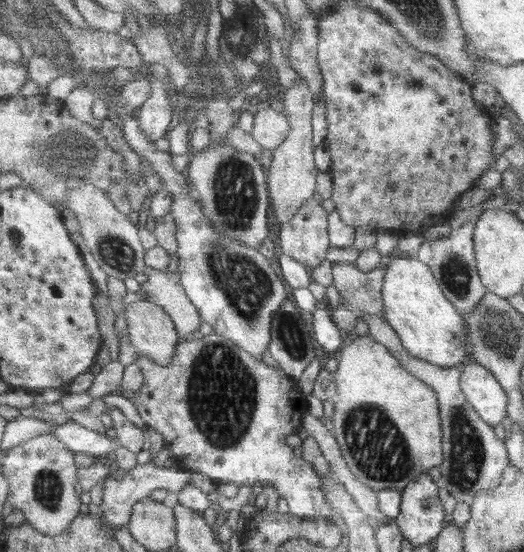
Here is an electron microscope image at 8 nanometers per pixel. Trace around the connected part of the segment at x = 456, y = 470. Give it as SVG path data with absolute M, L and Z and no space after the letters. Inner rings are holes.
M359 314L369 330L368 337L385 347L386 351L415 379L419 379L435 394L441 419L442 463L439 465L441 480L438 485L445 488L456 502L471 505L474 495L482 489L497 487L502 472L508 466L504 442L497 439L492 427L485 423L467 403L459 388L460 371L456 368L441 368L416 359L401 347L397 335L385 322L383 315Z

